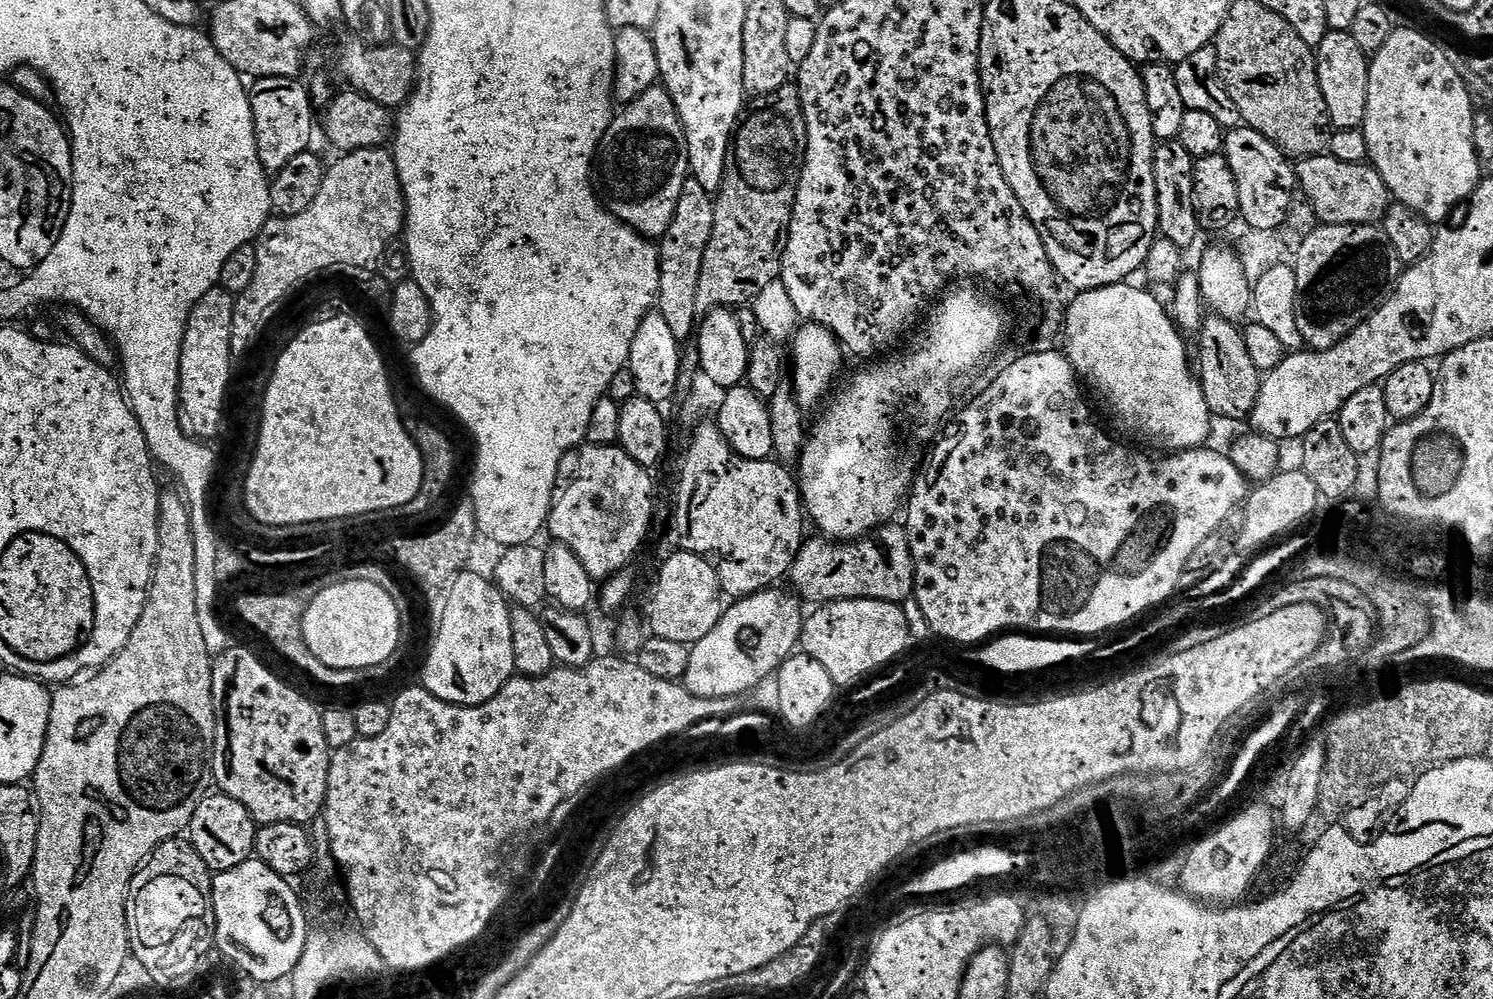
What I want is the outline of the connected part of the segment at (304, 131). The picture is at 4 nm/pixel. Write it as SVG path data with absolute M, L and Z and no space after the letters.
M280 84L278 88L262 90L251 95L251 114L254 120L255 140L258 146L259 161L264 171L278 174L294 157L307 151L314 133L312 127L312 110L314 104L309 91L288 84Z

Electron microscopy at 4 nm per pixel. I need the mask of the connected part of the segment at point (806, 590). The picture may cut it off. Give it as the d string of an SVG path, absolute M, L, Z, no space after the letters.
M888 522L875 536L854 541L835 541L829 537L809 537L801 544L789 572L793 593L811 606L844 600L876 600L905 603L915 593L916 575L907 529L900 523Z

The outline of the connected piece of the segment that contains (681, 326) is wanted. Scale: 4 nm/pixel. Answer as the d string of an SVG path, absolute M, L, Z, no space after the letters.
M685 179L674 218L658 244L660 253L660 294L658 314L666 318L666 326L679 342L684 342L695 333L698 327L696 299L698 298L698 274L702 274L702 258L714 230L713 193L707 192L697 180Z

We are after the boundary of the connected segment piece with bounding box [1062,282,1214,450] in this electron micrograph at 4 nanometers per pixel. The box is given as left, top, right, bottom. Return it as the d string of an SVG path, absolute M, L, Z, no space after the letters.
M1125 282L1123 284L1111 284L1105 288L1090 288L1081 291L1072 300L1072 305L1069 306L1068 311L1066 308L1066 315L1063 317L1062 322L1082 322L1082 330L1100 330L1100 340L1116 340L1112 342L1116 348L1116 378L1112 378L1112 388L1114 388L1114 406L1116 410L1113 413L1115 417L1124 420L1124 424L1132 432L1137 432L1140 436L1145 436L1148 440L1157 440L1158 443L1164 447L1164 450L1183 450L1186 448L1199 448L1209 443L1208 435L1212 432L1212 423L1214 417L1211 410L1208 409L1208 403L1204 397L1204 391L1200 385L1199 379L1194 375L1194 368L1188 365L1188 352L1184 349L1185 337L1178 331L1176 324L1170 315L1169 309L1164 308L1151 296L1148 292L1143 292L1140 288L1131 288L1131 283Z

